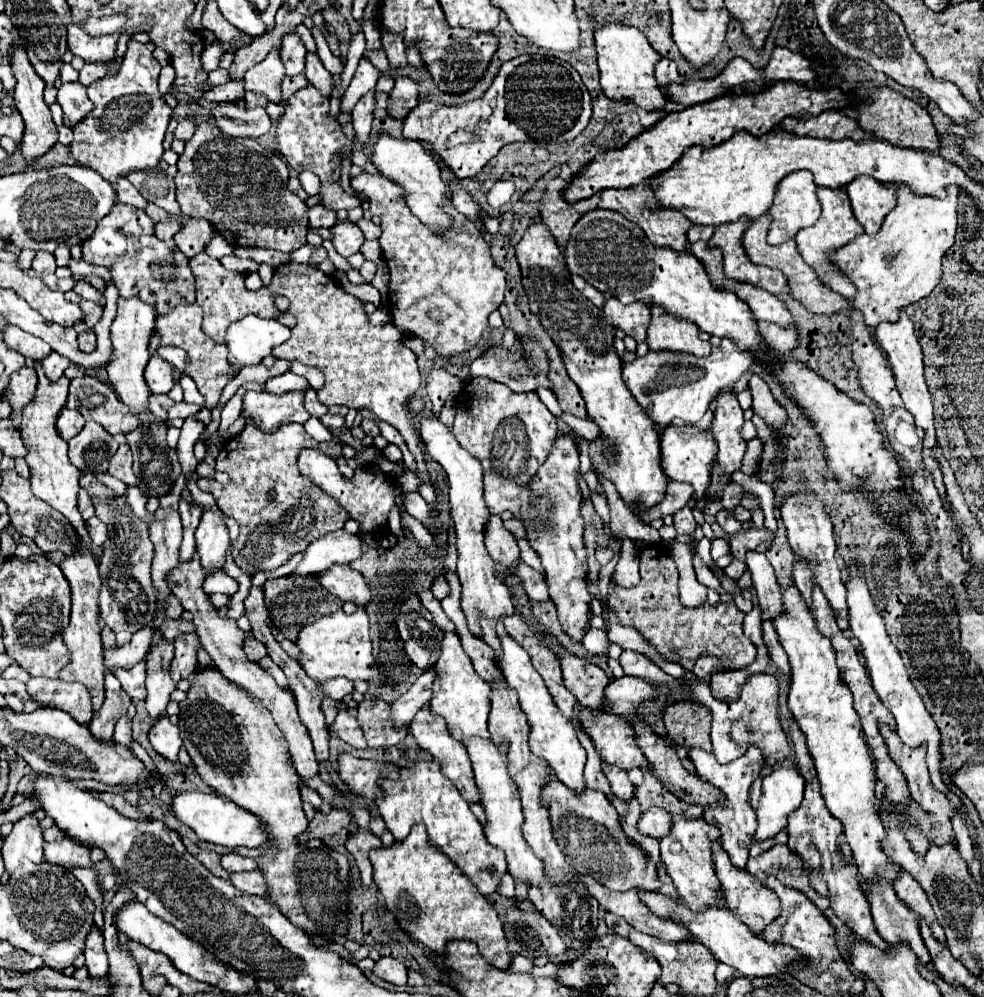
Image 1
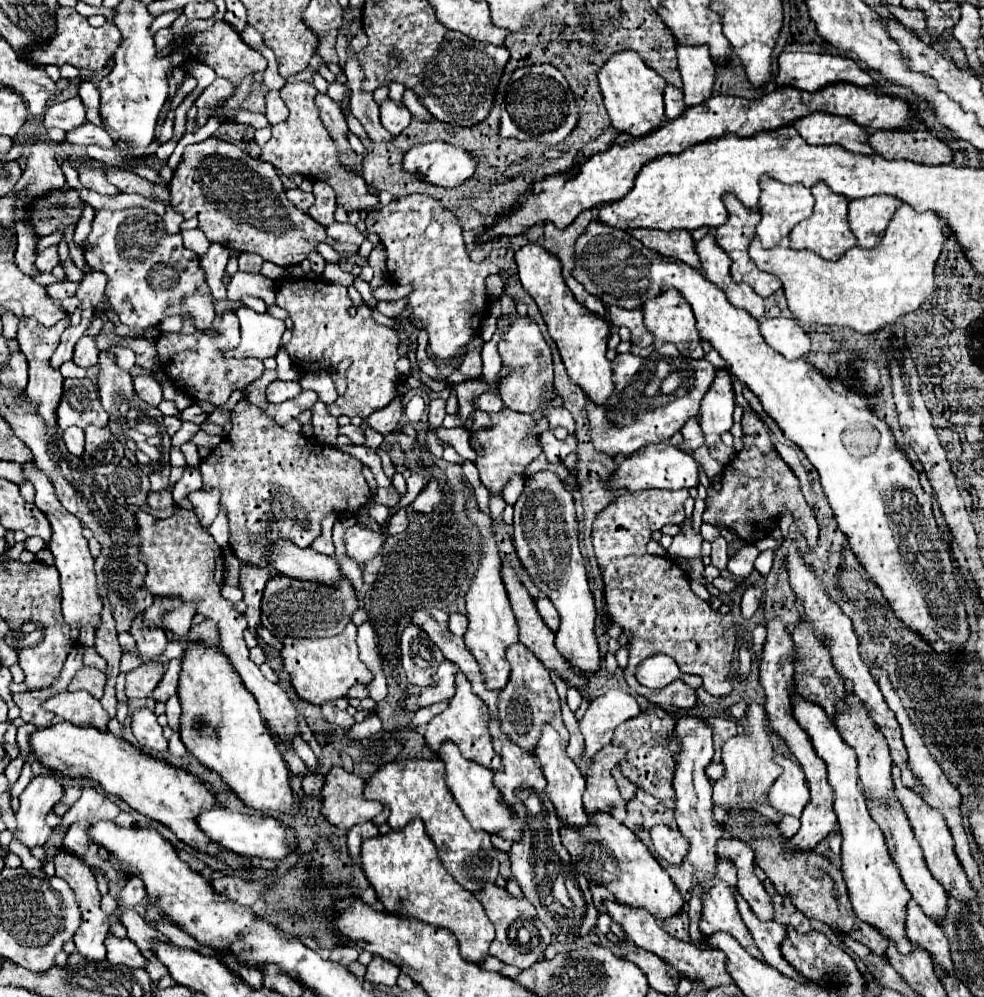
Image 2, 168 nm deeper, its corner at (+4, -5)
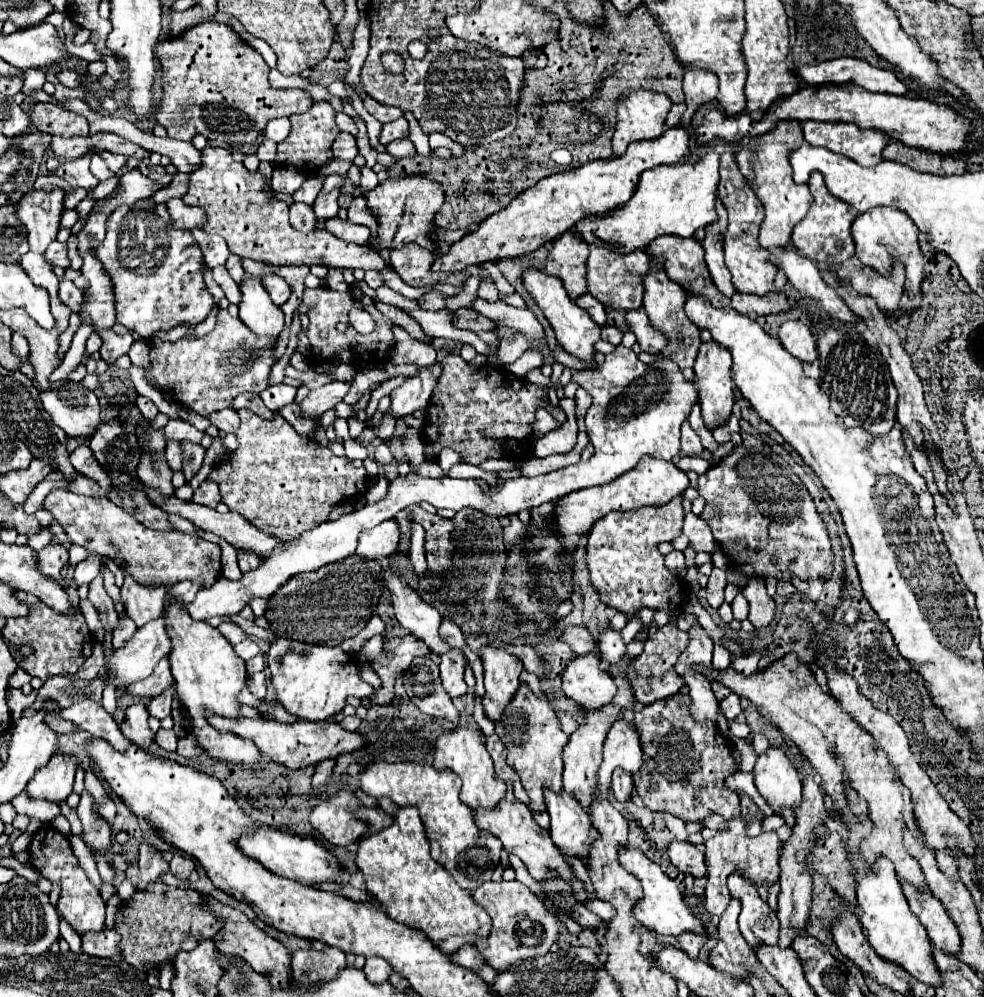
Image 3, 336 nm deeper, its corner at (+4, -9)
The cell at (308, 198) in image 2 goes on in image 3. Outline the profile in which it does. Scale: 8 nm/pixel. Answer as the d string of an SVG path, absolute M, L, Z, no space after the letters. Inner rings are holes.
M291 204L289 208L289 222L295 226L295 230L301 230L309 234L315 228L315 214L313 208L307 204Z

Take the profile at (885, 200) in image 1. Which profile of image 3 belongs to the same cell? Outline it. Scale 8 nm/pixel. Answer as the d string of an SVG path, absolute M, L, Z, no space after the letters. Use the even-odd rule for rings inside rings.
M873 208L873 210L855 218L855 222L851 226L851 232L853 232L855 246L857 246L857 258L865 266L877 270L883 276L889 276L891 268L893 268L893 262L895 260L903 262L903 266L905 266L905 296L915 298L915 300L901 300L899 310L903 310L903 312L917 310L921 306L921 280L923 280L925 260L923 260L923 254L921 254L919 244L917 244L919 230L913 224L913 220L907 214L901 214L901 210Z

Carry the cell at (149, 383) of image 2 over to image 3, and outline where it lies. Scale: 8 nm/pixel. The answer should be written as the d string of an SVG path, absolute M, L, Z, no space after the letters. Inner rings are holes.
M139 396L139 398L135 400L135 404L137 404L137 408L139 408L141 416L143 416L143 418L147 418L147 420L153 420L153 418L159 414L157 406L155 406L149 398L145 398L145 396Z

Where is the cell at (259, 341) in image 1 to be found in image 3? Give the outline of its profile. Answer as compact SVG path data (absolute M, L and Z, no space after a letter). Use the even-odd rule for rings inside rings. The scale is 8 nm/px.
M247 276L239 282L241 302L239 318L257 334L275 338L283 330L283 310L273 304L259 276Z

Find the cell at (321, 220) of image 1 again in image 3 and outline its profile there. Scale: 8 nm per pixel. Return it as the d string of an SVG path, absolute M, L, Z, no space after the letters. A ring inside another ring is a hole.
M327 176L325 178L325 184L315 200L315 216L317 220L327 220L327 218L333 218L337 216L339 212L339 204L337 204L337 198L341 196L341 186L345 184L345 178L343 176Z

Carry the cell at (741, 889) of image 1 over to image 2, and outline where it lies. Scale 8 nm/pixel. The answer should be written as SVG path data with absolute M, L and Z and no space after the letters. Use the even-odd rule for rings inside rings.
M733 890L733 892L735 892L735 900L737 900L739 914L741 914L745 926L749 928L751 938L753 938L755 946L759 948L759 952L763 954L765 962L771 964L773 968L777 968L781 974L799 980L799 978L801 978L799 972L797 972L785 958L781 958L781 952L779 952L779 944L781 944L781 940L785 938L785 926L777 924L775 920L771 920L771 922L761 922L761 920L753 914L753 910L749 908L749 904L741 898L741 894L739 894L737 890Z

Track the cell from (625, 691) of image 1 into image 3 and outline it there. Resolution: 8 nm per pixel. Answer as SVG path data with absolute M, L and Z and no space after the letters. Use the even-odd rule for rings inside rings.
M609 704L601 710L595 710L591 714L587 714L585 724L569 736L569 742L565 746L565 752L563 752L563 762L565 762L563 788L565 788L565 792L573 794L577 798L577 802L581 804L581 808L587 810L587 812L589 812L589 806L595 802L593 786L597 786L597 766L601 766L603 740L605 740L609 728L613 726L613 722L617 722L621 716L623 716L623 710L615 704Z

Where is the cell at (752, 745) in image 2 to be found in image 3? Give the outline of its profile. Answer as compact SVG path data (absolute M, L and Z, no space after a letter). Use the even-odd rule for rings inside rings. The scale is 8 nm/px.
M743 818L729 820L729 830L717 832L705 842L705 860L707 860L707 890L705 890L705 908L713 916L721 916L731 896L727 890L727 876L737 872L745 874L755 886L773 886L779 880L779 836L777 832L763 832L761 836L749 838L745 832Z

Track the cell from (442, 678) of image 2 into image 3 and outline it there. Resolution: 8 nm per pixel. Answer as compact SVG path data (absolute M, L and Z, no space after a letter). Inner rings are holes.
M451 648L449 654L441 654L441 680L443 688L449 692L451 698L463 696L467 692L467 684L463 680L463 672L467 666L467 658L461 650Z

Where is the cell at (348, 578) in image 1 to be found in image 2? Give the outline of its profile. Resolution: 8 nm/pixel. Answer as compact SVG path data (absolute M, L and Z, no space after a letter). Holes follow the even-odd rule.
M277 542L269 552L269 564L291 578L327 586L337 586L337 582L341 582L341 568L335 558L317 554L309 548L301 550L291 542Z

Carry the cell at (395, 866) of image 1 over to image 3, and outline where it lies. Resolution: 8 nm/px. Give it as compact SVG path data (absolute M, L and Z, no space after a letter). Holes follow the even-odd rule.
M409 806L399 808L399 812L393 816L391 826L383 828L381 832L377 832L373 836L359 840L359 852L357 852L355 862L367 882L369 894L373 894L373 898L383 906L383 910L393 920L397 920L409 928L421 930L445 954L453 954L463 944L475 944L477 938L485 938L489 934L489 930L491 930L489 914L479 904L473 902L473 898L469 896L467 890L459 888L459 884L453 880L453 876L443 866L439 866L431 858L429 842L427 842L421 818L415 808L409 808Z

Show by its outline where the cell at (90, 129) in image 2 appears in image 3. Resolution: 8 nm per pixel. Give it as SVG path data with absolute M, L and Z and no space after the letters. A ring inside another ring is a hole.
M99 152L101 158L105 158L107 166L111 172L115 172L117 176L129 172L129 170L135 170L139 168L139 160L137 158L125 158L125 156L119 156L119 154L111 154L111 152Z

